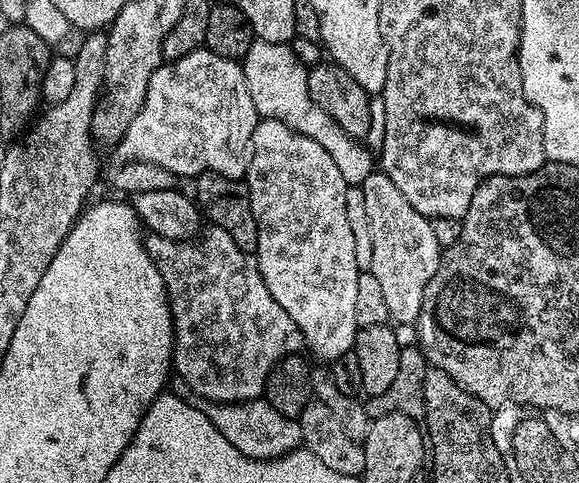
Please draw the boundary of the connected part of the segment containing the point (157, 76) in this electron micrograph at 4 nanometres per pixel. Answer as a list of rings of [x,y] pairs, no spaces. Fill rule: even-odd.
[[[202,46],[183,58],[162,62],[151,74],[147,98],[135,122],[115,145],[116,163],[153,163],[178,178],[218,172],[240,180],[249,170],[258,119],[241,64]]]

